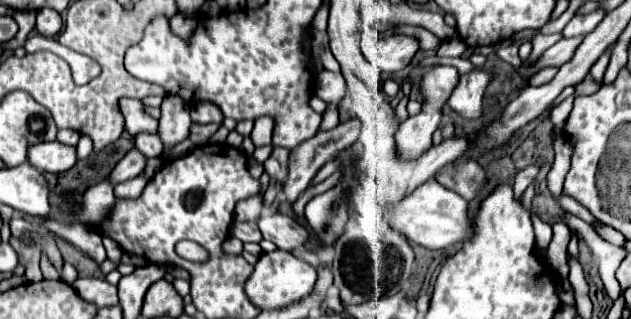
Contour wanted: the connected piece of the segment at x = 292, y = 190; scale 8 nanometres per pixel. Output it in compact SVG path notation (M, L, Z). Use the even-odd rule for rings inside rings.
M351 118L347 122L341 122L337 124L333 130L327 130L327 132L319 132L315 134L313 138L309 138L307 142L301 142L297 148L291 150L291 156L289 156L289 174L285 178L285 184L283 184L283 192L287 196L289 202L295 202L311 184L313 176L319 172L319 168L329 162L337 152L345 150L347 146L351 146L353 142L357 142L359 138L359 132L361 132L361 122L357 118Z

